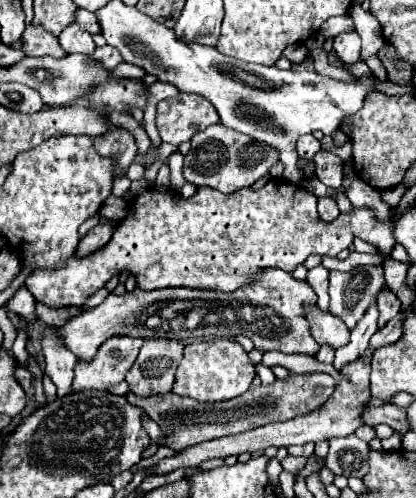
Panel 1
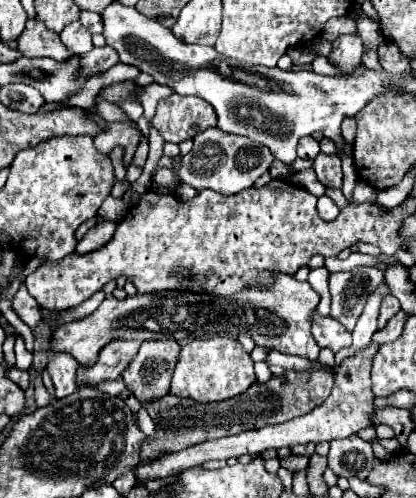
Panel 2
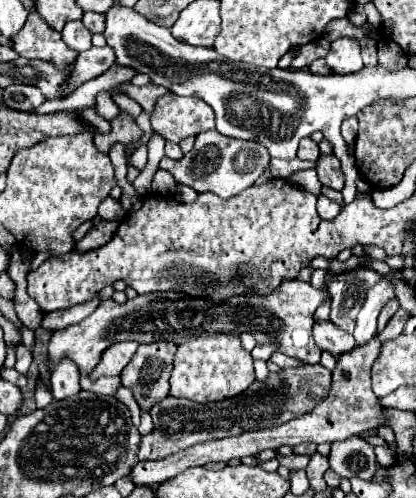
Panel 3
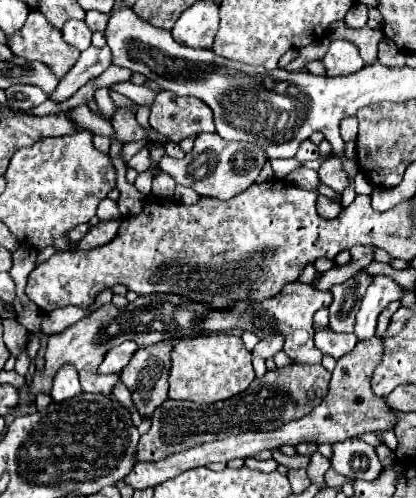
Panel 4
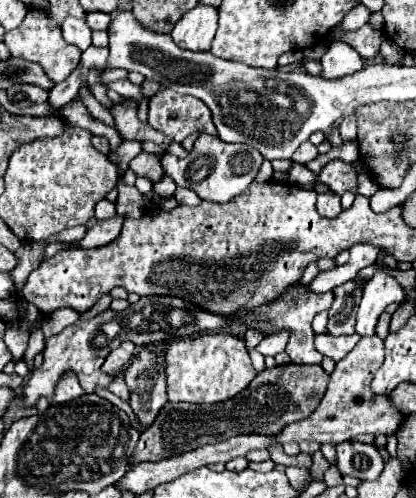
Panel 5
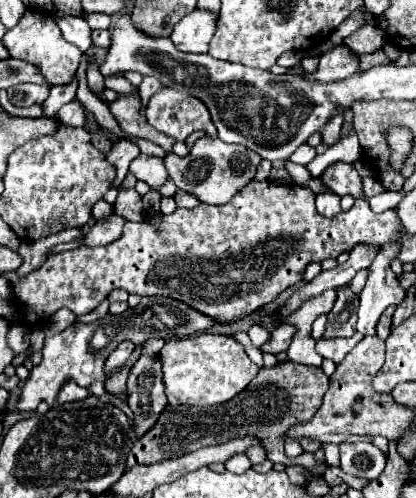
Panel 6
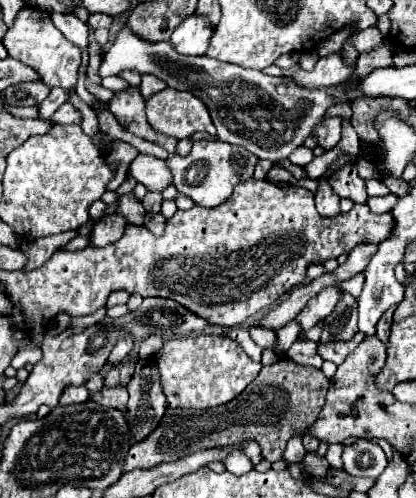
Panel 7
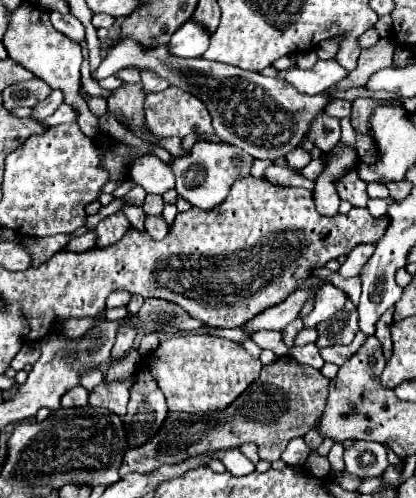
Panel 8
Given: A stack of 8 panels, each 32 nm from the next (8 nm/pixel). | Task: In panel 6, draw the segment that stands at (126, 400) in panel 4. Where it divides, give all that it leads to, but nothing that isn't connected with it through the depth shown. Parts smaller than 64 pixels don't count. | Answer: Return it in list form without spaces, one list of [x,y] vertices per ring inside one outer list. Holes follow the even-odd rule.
[[[124,366],[121,369],[115,370],[119,372],[111,372],[108,374],[108,380],[105,384],[106,390],[115,394],[127,395],[127,379],[130,374],[130,368]]]

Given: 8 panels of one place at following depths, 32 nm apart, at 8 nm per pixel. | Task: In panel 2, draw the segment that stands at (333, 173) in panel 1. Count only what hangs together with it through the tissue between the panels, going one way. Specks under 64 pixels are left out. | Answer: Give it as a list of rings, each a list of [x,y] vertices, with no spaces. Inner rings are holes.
[[[320,152],[314,158],[316,176],[326,188],[340,188],[342,186],[342,168],[340,168],[340,164],[342,164],[342,160],[340,160],[338,154]]]

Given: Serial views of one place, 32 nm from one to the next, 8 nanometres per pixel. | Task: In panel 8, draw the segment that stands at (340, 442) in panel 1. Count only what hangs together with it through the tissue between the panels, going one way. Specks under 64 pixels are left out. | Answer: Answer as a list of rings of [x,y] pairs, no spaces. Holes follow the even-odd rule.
[[[356,440],[352,446],[344,450],[344,464],[346,472],[360,478],[368,478],[380,476],[384,468],[388,468],[388,458],[382,444]]]

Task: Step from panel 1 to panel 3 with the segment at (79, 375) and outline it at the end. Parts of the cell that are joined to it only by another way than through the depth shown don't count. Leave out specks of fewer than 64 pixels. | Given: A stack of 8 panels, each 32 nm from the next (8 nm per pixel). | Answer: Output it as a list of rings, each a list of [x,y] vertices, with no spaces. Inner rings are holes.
[[[118,342],[108,346],[102,352],[100,364],[88,374],[92,380],[98,380],[102,376],[120,376],[124,366],[132,360],[132,356],[138,350],[138,342]]]

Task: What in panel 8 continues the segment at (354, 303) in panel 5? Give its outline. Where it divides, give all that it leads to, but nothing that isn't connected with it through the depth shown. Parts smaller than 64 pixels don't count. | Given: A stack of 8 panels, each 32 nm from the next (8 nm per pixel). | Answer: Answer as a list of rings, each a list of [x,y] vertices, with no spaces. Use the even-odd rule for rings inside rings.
[[[346,298],[346,304],[342,310],[338,310],[334,316],[318,324],[320,336],[316,340],[316,346],[332,346],[332,344],[348,344],[358,332],[358,312],[350,298]]]

